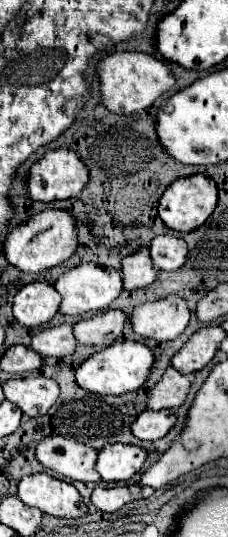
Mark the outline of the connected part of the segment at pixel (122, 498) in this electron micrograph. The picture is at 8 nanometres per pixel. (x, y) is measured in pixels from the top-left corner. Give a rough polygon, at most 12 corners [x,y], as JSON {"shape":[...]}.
{"shape":[[96,487],[90,499],[112,513],[138,497],[140,487]]}

